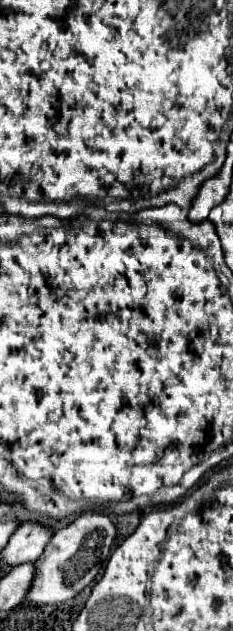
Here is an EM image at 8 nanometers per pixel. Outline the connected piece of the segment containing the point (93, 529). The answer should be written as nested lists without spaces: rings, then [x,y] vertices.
[[[85,512],[71,524],[57,530],[45,552],[35,562],[37,578],[29,590],[27,600],[33,604],[59,604],[77,596],[89,582],[93,582],[101,566],[107,562],[115,536],[117,526],[103,512]]]

